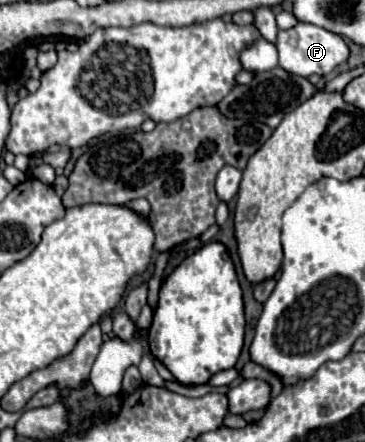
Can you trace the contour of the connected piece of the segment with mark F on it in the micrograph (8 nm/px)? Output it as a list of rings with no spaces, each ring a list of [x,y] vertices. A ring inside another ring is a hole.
[[[297,23],[293,29],[279,31],[277,37],[277,51],[279,51],[279,67],[293,75],[329,75],[337,65],[349,59],[349,47],[341,35],[333,35],[333,31],[325,31],[323,27],[311,23]]]

